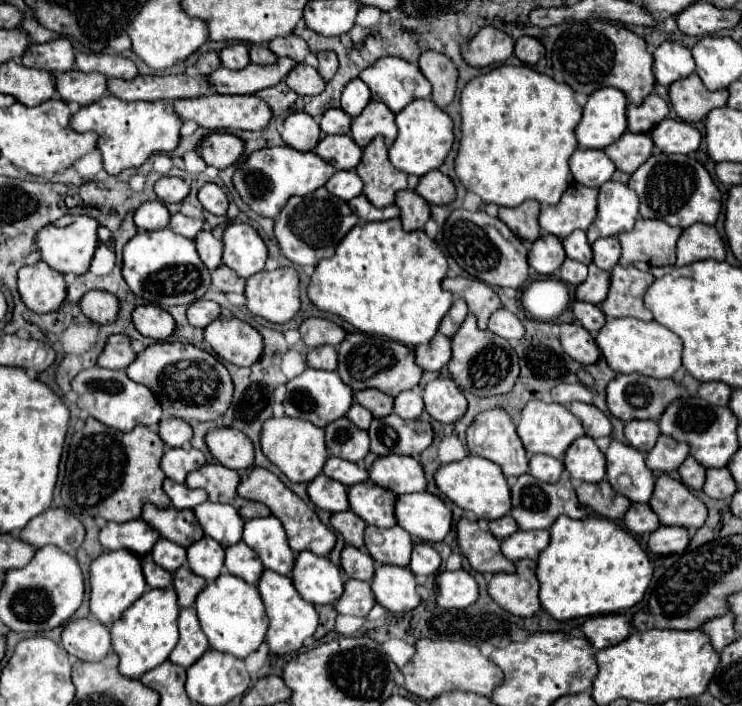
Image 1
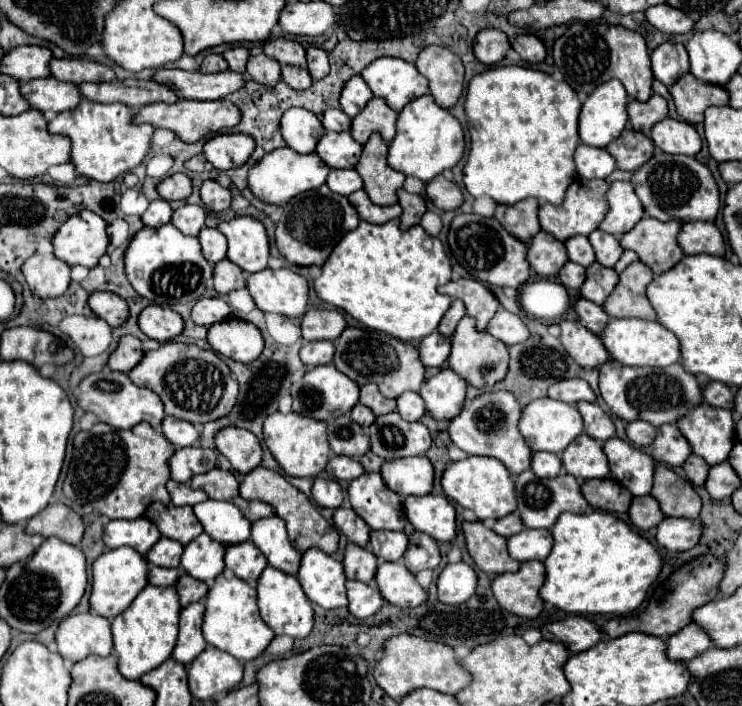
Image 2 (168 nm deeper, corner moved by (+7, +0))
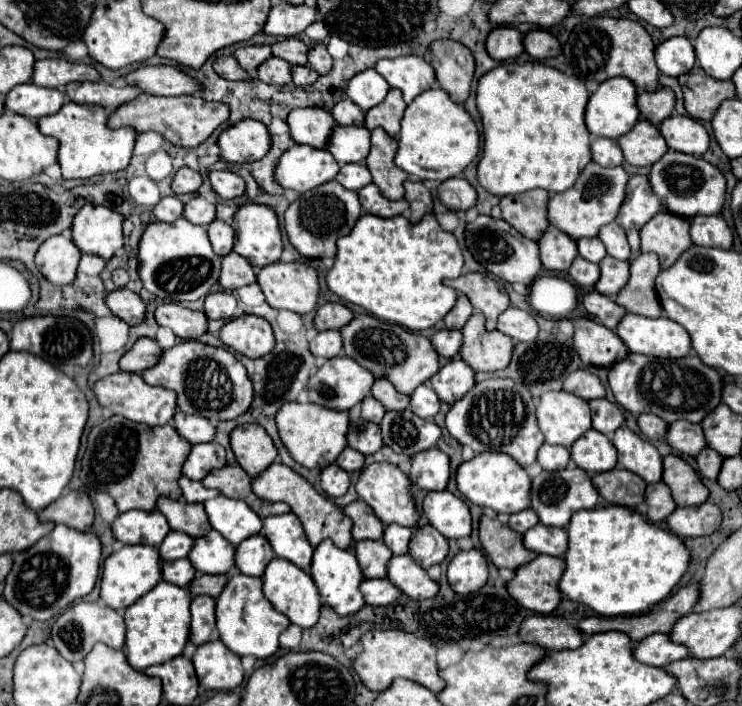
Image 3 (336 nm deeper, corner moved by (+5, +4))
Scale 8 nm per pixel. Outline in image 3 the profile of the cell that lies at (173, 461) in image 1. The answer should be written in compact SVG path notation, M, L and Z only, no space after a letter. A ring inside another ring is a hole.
M210 441L210 443L200 443L192 447L190 457L186 459L182 473L190 479L202 479L206 477L212 469L220 469L226 465L226 451L220 443Z

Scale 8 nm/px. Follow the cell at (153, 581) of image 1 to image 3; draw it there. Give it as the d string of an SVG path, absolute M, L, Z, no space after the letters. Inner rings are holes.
M178 559L178 561L162 561L162 577L168 583L180 585L180 587L188 587L188 583L192 583L196 575L196 569L192 567L192 563L188 559Z

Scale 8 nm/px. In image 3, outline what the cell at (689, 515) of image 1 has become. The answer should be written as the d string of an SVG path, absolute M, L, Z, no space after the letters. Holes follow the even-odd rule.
M674 453L664 457L662 481L670 487L678 507L702 505L708 499L708 489L702 483L700 475L694 471L690 463L686 463L682 457Z

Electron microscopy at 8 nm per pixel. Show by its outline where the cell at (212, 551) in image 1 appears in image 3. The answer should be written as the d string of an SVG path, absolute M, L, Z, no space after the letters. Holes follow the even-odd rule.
M210 531L208 535L194 541L194 547L190 551L190 561L200 573L208 575L220 575L228 573L234 567L234 551L236 547L228 543L218 531Z

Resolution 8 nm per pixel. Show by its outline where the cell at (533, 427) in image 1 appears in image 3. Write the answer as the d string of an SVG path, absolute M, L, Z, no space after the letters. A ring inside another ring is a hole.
M568 391L544 393L540 397L536 417L546 443L552 445L572 447L572 443L592 427L588 401L568 395Z

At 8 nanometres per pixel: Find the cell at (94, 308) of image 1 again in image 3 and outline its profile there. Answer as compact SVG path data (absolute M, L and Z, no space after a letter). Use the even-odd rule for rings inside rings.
M118 289L118 291L112 291L108 297L106 297L106 305L110 307L110 311L120 317L122 321L126 321L128 325L138 325L144 321L146 317L146 307L144 307L144 301L132 293L130 289Z

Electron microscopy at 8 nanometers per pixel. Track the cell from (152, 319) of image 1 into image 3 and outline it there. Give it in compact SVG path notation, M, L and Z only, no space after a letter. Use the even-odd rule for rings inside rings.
M164 303L156 309L156 321L170 327L180 339L198 339L208 331L208 317L200 311L182 307L180 303Z

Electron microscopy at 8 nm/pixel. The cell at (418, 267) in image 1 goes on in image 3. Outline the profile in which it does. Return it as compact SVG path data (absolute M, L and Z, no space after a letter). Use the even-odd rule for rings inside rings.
M432 213L424 215L424 219L412 225L404 215L400 217L376 217L376 215L362 215L354 225L352 233L338 239L338 253L336 263L328 271L326 281L328 287L344 301L356 303L364 307L378 319L386 319L398 323L410 331L424 331L434 327L456 303L456 291L444 285L444 279L458 277L464 267L464 257L456 237L444 231Z

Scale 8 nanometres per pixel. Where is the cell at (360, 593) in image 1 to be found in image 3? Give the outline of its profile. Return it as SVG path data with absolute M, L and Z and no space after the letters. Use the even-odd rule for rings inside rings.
M366 579L360 585L360 591L368 605L380 605L380 607L396 603L402 595L402 591L388 579Z

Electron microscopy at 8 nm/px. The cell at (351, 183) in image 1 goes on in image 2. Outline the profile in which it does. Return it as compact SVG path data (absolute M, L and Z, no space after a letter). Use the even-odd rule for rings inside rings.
M332 169L330 175L328 175L328 179L326 179L326 185L334 193L350 195L350 193L362 189L362 179L356 173L356 169Z

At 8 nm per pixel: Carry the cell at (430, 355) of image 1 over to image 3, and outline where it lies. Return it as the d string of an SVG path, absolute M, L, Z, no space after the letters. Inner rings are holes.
M442 329L432 337L432 345L438 351L438 355L442 357L454 357L458 355L460 347L462 347L462 333L460 331L448 331Z

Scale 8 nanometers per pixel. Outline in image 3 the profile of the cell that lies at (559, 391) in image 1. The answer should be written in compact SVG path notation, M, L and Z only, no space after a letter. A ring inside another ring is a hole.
M578 369L578 371L570 373L566 377L566 381L564 381L564 391L580 395L586 401L606 395L606 389L604 389L602 381L594 373L590 373L586 369Z

